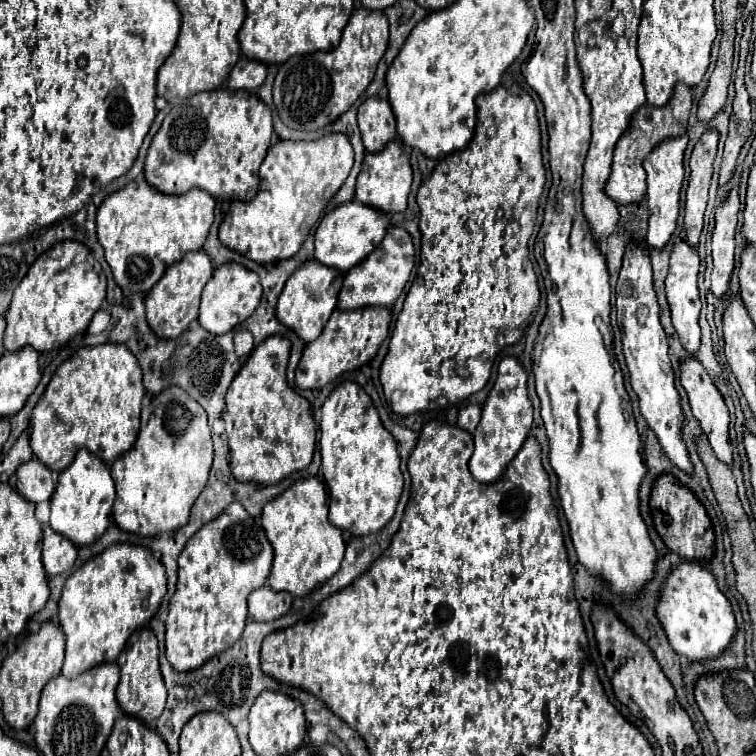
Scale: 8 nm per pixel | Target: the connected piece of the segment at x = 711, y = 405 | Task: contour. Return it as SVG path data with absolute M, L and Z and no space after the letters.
M691 357L681 363L681 385L689 395L691 411L697 417L697 421L703 429L703 435L709 439L709 445L711 445L715 457L721 463L725 463L727 467L733 467L733 447L731 447L731 439L729 439L729 411L727 411L727 405L725 405L721 393L717 391L717 387L709 379L707 371L701 367L701 363L697 359Z

